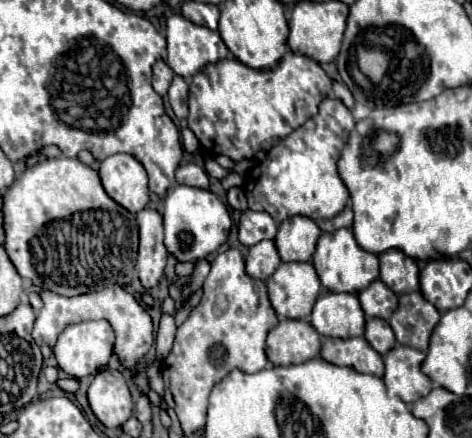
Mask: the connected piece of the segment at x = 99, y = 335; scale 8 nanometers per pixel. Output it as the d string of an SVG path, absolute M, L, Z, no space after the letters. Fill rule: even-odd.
M96 320L96 322L78 322L78 324L70 324L66 326L52 352L58 360L58 366L74 378L84 378L90 374L96 374L102 366L108 364L110 356L112 356L112 346L114 346L114 330L110 328L110 324L106 320Z

